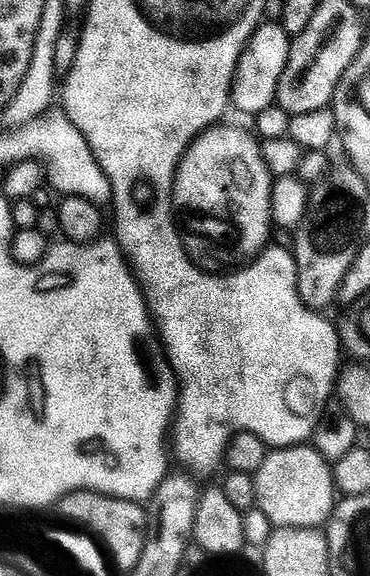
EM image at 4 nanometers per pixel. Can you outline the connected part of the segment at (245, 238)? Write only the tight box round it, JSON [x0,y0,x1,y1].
[172,127,272,274]

